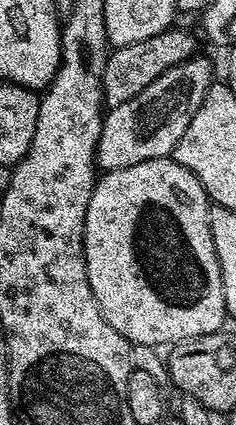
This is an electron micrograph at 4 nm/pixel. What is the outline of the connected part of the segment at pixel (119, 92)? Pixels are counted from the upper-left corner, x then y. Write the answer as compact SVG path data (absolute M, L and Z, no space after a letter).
M172 27L161 35L153 35L153 39L141 39L141 43L126 45L120 49L112 48L107 55L105 75L103 76L103 103L108 110L121 107L121 103L129 103L133 95L145 91L153 79L161 79L169 67L177 67L177 63L185 63L196 56L195 37L187 29Z

